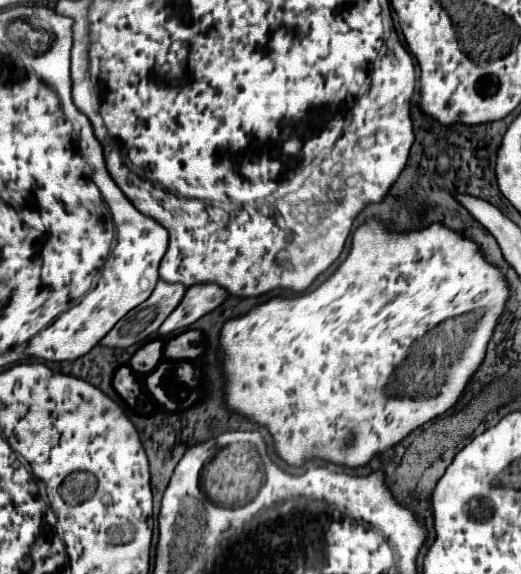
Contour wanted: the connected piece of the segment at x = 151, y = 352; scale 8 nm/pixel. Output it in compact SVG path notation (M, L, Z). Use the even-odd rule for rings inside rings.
M162 339L148 341L132 355L132 359L128 363L130 369L138 375L148 375L148 371L152 371L152 367L156 367L156 363L162 359L162 349L164 349Z

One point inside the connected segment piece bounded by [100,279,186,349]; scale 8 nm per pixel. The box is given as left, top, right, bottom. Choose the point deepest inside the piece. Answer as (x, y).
(136, 326)

